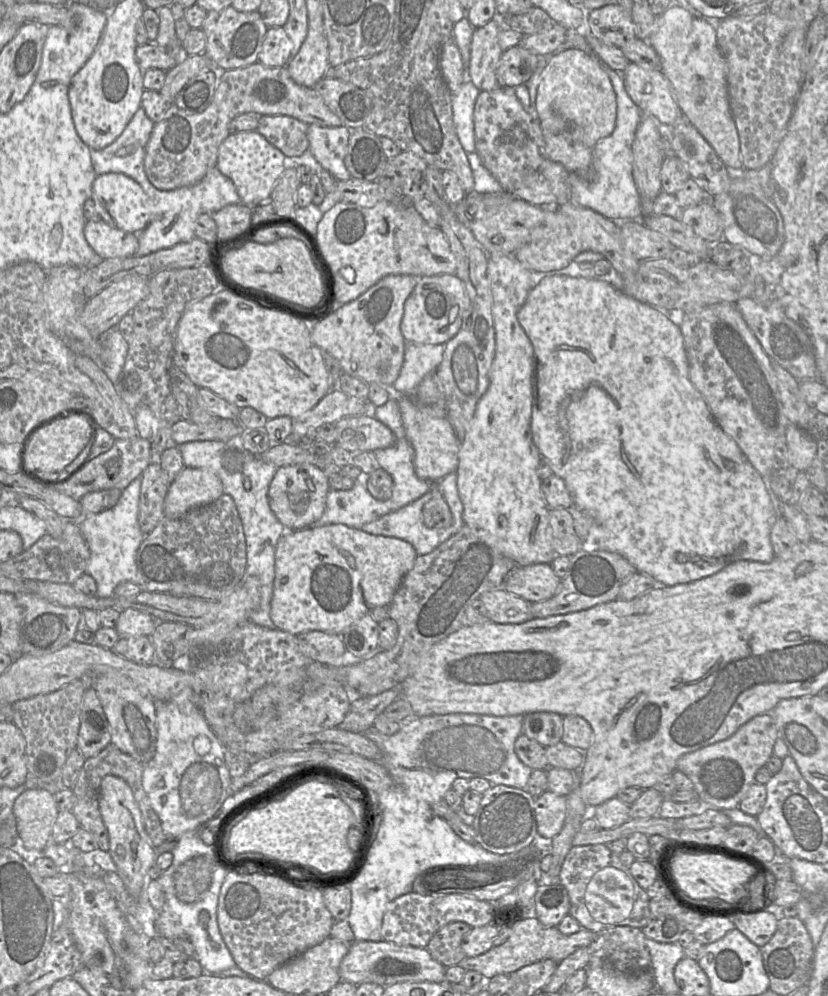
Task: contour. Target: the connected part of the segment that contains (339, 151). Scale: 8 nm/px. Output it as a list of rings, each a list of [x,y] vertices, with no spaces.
[[[312,124],[307,128],[310,154],[338,181],[351,178],[344,163],[350,133],[351,130],[343,125],[326,127]]]

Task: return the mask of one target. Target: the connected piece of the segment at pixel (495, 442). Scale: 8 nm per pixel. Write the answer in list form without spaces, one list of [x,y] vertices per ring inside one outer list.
[[[488,255],[487,277],[492,291],[492,315],[495,329],[495,356],[489,371],[489,387],[483,397],[477,404],[473,420],[471,422],[469,431],[465,438],[460,442],[458,467],[457,467],[457,489],[459,497],[463,505],[463,521],[464,524],[475,529],[477,533],[487,541],[494,549],[502,555],[512,559],[516,567],[527,566],[537,563],[549,563],[556,556],[553,548],[552,531],[549,522],[550,507],[547,505],[541,490],[541,479],[537,474],[539,463],[539,454],[535,446],[531,432],[531,411],[533,405],[533,382],[535,371],[535,356],[533,345],[526,335],[523,328],[520,326],[517,319],[517,312],[525,303],[529,292],[534,285],[534,273],[524,265],[522,265],[513,255]]]

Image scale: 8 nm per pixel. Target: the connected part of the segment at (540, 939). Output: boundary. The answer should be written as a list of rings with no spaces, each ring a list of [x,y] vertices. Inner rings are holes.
[[[531,914],[511,926],[511,933],[503,944],[493,946],[487,952],[478,956],[465,957],[458,965],[466,971],[472,970],[481,973],[486,980],[496,975],[509,975],[522,967],[545,959],[551,959],[558,964],[576,950],[589,947],[593,941],[594,932],[588,929],[582,928],[574,934],[564,935],[557,927],[543,926]]]

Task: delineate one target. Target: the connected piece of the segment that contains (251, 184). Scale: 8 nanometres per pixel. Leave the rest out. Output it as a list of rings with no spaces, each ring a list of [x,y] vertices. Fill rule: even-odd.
[[[257,131],[229,134],[218,149],[216,167],[232,180],[241,203],[255,207],[269,201],[272,190],[289,165],[289,159]]]

